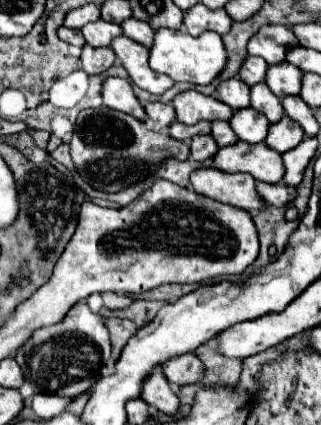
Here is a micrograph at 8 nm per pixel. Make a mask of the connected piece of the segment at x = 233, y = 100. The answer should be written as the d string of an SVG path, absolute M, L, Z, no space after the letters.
M238 77L220 81L220 85L216 87L218 99L226 105L230 105L232 109L242 109L242 107L250 107L250 97L248 97L248 85L244 85L244 81L240 81Z

